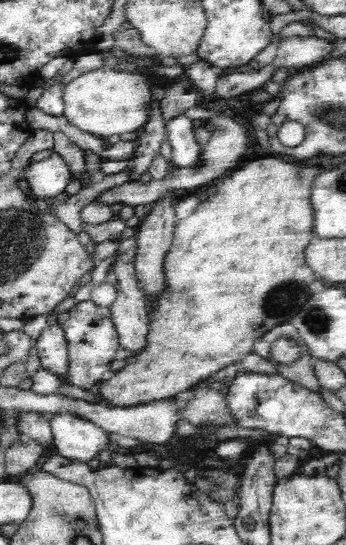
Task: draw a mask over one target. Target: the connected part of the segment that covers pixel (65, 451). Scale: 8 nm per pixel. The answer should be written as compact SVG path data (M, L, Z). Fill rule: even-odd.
M56 414L50 421L52 445L58 456L88 465L110 448L108 435L90 421L68 414Z

